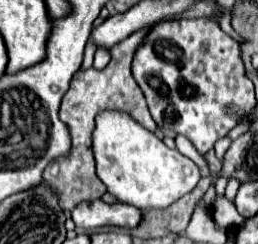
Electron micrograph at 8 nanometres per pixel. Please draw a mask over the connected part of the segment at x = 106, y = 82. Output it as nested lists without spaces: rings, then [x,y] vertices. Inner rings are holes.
[[[150,27],[142,29],[142,31],[136,31],[130,37],[126,37],[124,41],[116,43],[110,49],[112,61],[102,71],[80,69],[80,71],[76,71],[76,75],[70,81],[70,89],[66,91],[66,95],[62,99],[62,105],[60,105],[60,121],[70,131],[72,149],[68,153],[68,157],[60,157],[60,173],[56,177],[50,175],[50,173],[44,173],[44,181],[48,181],[52,187],[56,187],[58,197],[60,197],[60,205],[62,205],[64,211],[70,211],[74,205],[78,205],[82,201],[100,199],[106,193],[104,183],[96,175],[94,155],[92,155],[92,131],[94,131],[94,117],[96,117],[98,111],[102,111],[102,109],[126,111],[132,117],[136,117],[136,121],[140,125],[144,125],[148,131],[156,131],[158,129],[158,125],[150,117],[146,99],[144,99],[138,83],[134,81],[132,73],[130,73],[134,51],[138,49],[140,41],[148,35],[148,31],[150,31]]]

